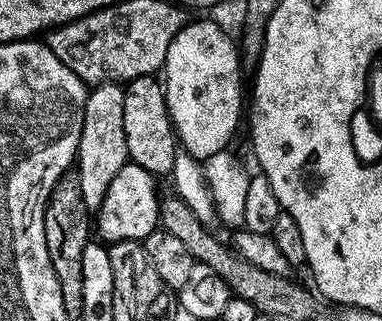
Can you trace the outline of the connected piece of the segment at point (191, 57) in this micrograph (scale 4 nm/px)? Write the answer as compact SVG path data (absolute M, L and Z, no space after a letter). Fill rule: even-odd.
M211 20L184 23L177 38L173 38L173 42L167 47L167 60L161 69L167 94L167 109L171 122L175 125L178 147L197 161L205 161L213 154L224 151L230 145L227 143L234 138L235 131L241 128L241 117L245 112L245 80L243 84L239 72L241 73L241 52L236 41L234 44L223 33L222 26Z

